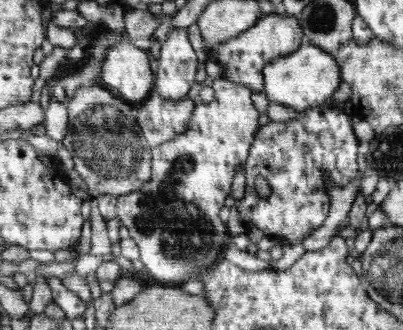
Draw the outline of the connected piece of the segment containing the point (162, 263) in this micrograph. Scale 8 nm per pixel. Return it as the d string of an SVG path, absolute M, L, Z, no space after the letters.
M220 77L213 81L213 89L216 99L210 101L208 105L198 103L196 109L194 109L194 113L192 113L192 116L190 116L190 119L188 120L187 128L181 134L176 134L175 138L171 139L169 142L164 142L151 148L150 179L146 183L143 183L139 190L130 192L126 195L121 195L117 198L117 217L120 219L121 225L128 228L130 237L136 241L137 246L139 247L139 257L144 263L144 270L150 277L154 278L155 281L158 281L158 283L182 285L187 281L199 281L199 277L206 269L216 265L217 261L222 259L225 245L232 241L230 235L228 235L226 224L218 220L218 214L220 213L220 209L224 207L226 197L230 195L230 187L232 187L232 181L234 181L234 175L236 175L238 165L247 163L248 151L250 147L252 147L252 143L254 143L254 135L256 135L256 131L261 127L258 122L258 117L260 117L261 114L260 111L256 111L253 101L249 99L251 92L247 87L236 85L227 79Z

